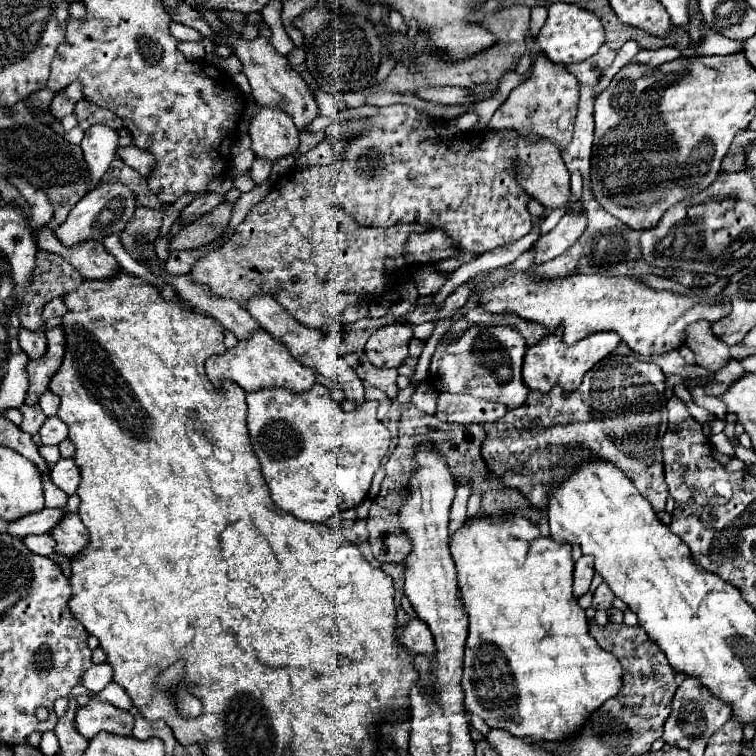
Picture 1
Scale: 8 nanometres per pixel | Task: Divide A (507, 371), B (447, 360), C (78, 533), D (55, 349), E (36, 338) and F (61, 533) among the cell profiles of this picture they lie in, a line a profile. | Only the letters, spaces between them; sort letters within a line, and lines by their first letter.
A B
C F
D
E

